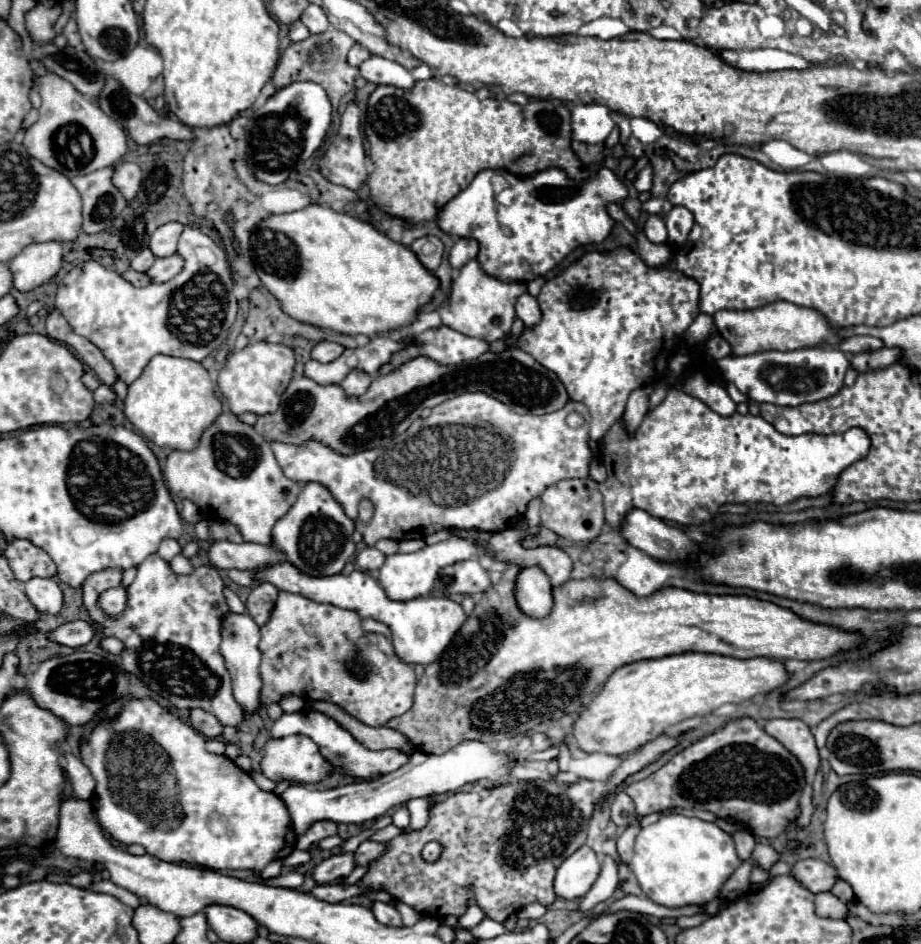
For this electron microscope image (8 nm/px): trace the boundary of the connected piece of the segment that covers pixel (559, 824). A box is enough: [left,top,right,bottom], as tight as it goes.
[355,737,677,923]

